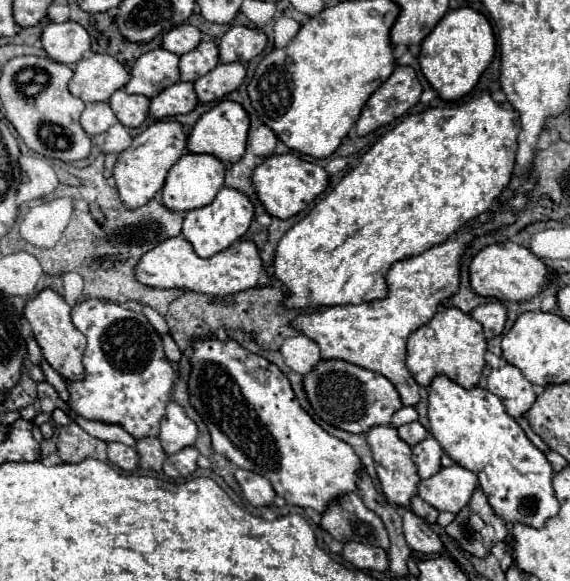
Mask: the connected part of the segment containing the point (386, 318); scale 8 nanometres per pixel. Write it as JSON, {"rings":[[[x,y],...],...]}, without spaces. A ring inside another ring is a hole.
{"rings":[[[526,179],[516,189],[514,197],[510,197],[506,203],[496,205],[496,209],[492,211],[492,215],[482,227],[470,233],[460,233],[454,241],[432,247],[422,255],[394,263],[386,273],[388,295],[384,299],[376,299],[376,301],[360,303],[360,305],[324,307],[314,313],[300,313],[292,321],[292,327],[320,345],[322,359],[342,359],[358,367],[382,373],[398,389],[404,405],[416,405],[420,401],[420,395],[416,389],[416,381],[406,367],[408,337],[434,317],[434,313],[438,311],[444,299],[448,299],[450,295],[458,291],[458,273],[460,273],[458,257],[462,255],[466,245],[472,241],[472,237],[494,231],[506,223],[512,223],[514,213],[508,213],[508,211],[522,209],[528,201],[526,193],[532,191],[532,187],[534,187],[532,179]]]}

